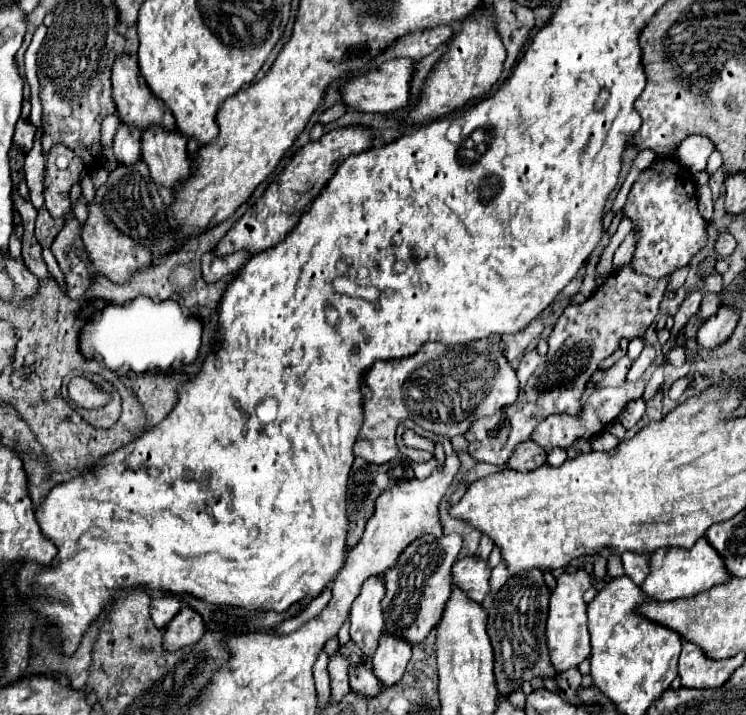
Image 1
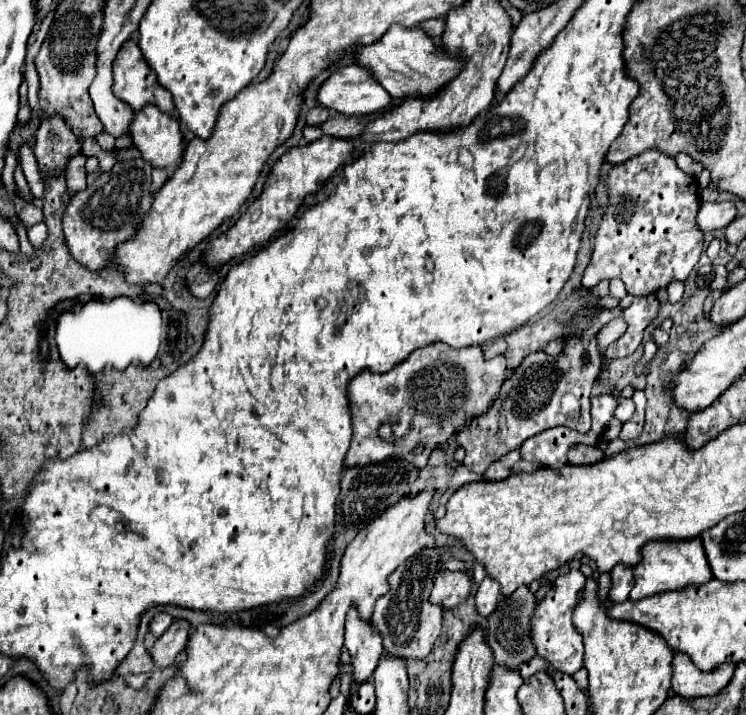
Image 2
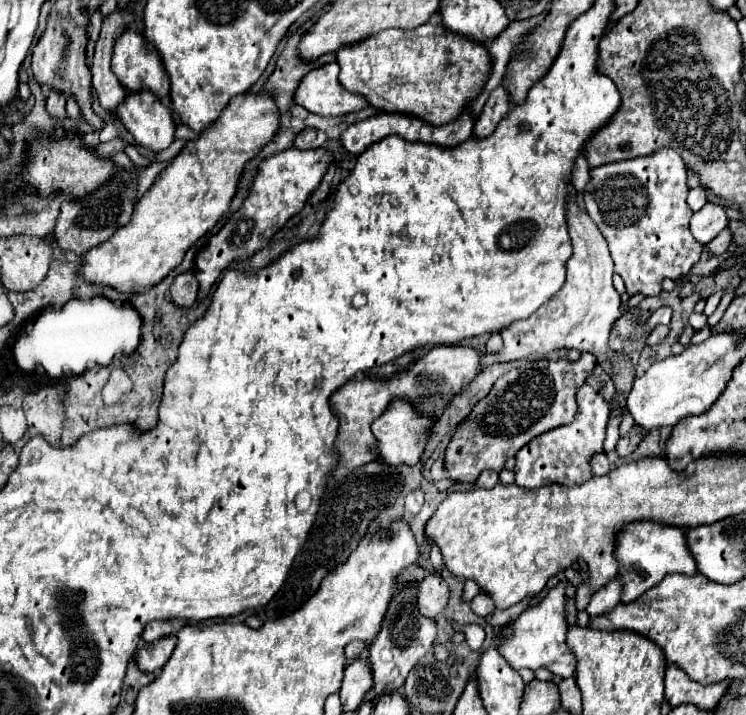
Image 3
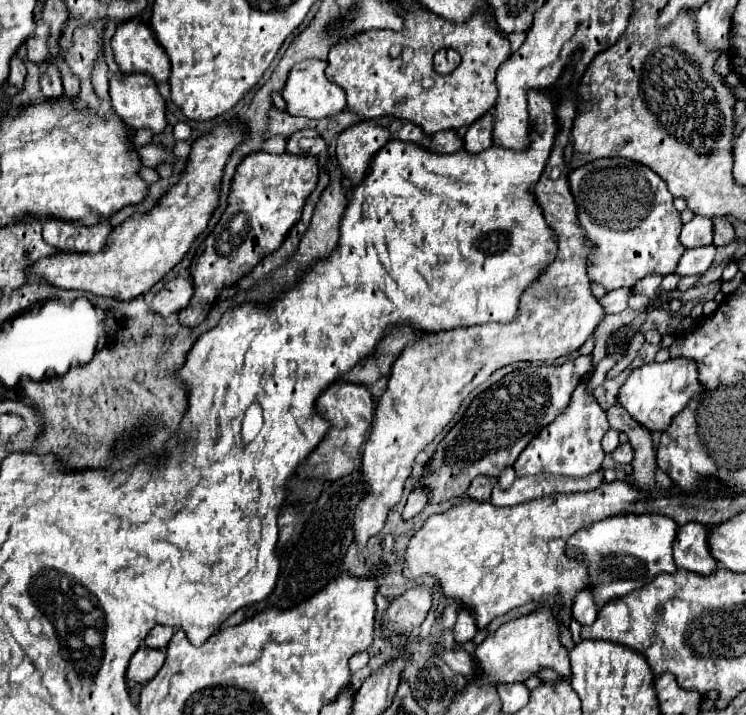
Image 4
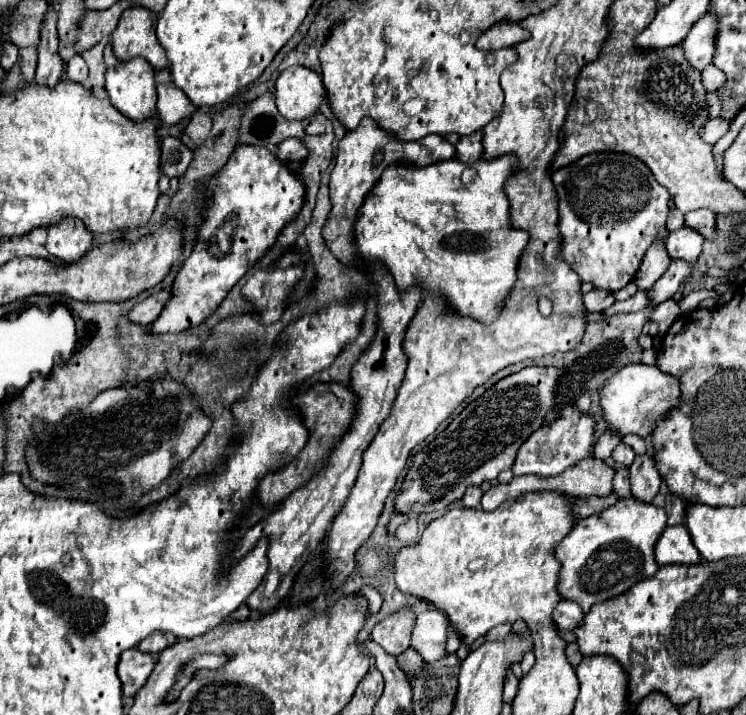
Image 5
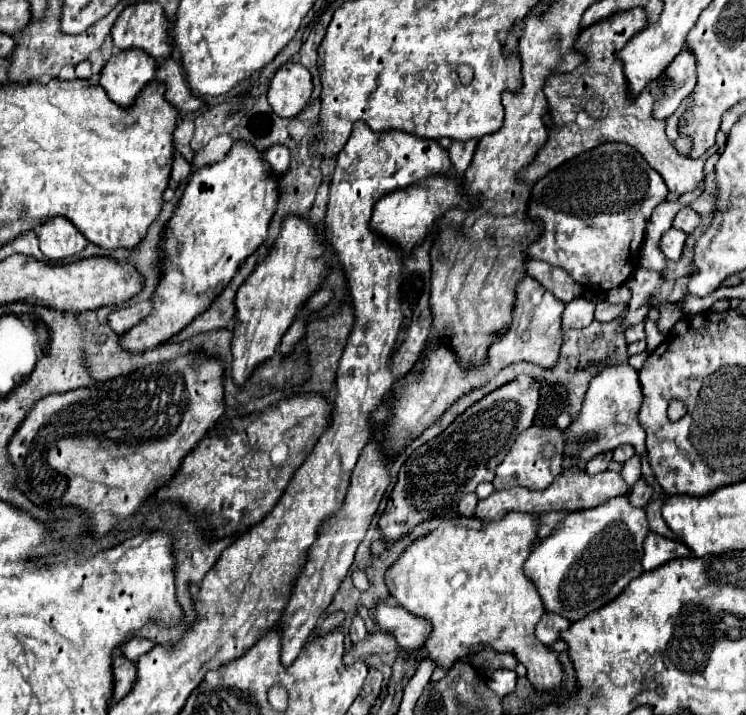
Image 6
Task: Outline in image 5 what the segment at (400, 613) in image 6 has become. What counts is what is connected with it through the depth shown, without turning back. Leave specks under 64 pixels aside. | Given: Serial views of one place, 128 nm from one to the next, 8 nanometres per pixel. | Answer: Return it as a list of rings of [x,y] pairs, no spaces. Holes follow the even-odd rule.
[[[440,610],[420,612],[416,618],[410,646],[420,652],[424,662],[434,664],[434,662],[442,660],[446,654],[448,628],[450,628],[450,622],[444,612],[440,612]]]

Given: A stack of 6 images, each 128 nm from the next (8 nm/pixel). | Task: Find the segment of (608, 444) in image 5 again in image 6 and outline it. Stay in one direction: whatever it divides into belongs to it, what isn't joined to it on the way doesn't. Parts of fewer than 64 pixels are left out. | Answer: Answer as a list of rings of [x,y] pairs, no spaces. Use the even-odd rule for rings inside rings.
[[[602,452],[602,454],[594,456],[594,458],[586,464],[588,474],[598,474],[598,472],[606,470],[606,468],[608,468],[608,464],[610,464],[610,460],[612,460],[612,452]]]

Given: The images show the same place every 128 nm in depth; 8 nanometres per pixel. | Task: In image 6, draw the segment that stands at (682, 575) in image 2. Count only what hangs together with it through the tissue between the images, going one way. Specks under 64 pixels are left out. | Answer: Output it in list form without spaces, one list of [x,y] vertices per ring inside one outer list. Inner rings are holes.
[[[634,454],[634,456],[622,466],[622,478],[632,487],[639,480],[641,475],[641,456],[640,454]],[[624,494],[608,500],[608,504],[568,514],[550,536],[534,546],[524,570],[534,580],[546,610],[576,622],[614,600],[644,572],[642,544],[648,534],[646,510],[634,508]]]

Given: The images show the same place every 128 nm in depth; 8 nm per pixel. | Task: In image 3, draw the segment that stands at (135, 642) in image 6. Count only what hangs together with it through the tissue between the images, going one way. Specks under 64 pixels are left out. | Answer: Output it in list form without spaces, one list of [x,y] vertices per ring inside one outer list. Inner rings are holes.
[[[156,620],[156,622],[150,622],[146,628],[144,628],[144,634],[142,638],[146,642],[154,642],[158,638],[164,638],[164,636],[170,636],[174,630],[172,622],[170,620]]]

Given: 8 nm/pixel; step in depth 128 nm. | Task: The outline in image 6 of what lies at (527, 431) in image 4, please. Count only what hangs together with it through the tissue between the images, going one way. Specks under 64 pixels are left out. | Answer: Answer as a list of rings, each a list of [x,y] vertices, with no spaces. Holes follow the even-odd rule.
[[[520,374],[472,404],[442,434],[416,448],[402,464],[398,482],[380,518],[384,540],[390,542],[404,536],[422,520],[454,514],[464,494],[474,492],[480,482],[492,482],[496,466],[506,458],[514,440],[534,424],[538,398],[540,382],[528,374]]]

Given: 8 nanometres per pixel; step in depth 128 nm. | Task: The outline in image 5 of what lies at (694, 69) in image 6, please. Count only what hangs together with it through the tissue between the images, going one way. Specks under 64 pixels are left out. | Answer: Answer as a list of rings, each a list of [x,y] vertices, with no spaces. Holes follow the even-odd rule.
[[[708,12],[690,28],[688,36],[684,38],[686,56],[694,68],[704,70],[708,64],[712,64],[712,56],[716,52],[718,24],[720,18],[714,12]]]

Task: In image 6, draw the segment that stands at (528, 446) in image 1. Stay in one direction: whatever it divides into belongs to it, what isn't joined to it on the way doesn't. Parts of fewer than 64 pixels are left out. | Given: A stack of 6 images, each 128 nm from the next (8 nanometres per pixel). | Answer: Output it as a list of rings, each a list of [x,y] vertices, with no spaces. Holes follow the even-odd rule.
[[[466,494],[466,496],[460,500],[460,504],[458,504],[458,514],[472,516],[476,504],[478,504],[478,496],[476,496],[476,494]]]

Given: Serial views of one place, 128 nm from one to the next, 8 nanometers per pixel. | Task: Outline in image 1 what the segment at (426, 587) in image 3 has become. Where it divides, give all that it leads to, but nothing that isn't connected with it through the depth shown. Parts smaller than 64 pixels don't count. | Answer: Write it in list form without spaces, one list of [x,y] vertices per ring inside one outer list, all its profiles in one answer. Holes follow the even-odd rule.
[[[474,554],[460,558],[452,566],[454,584],[462,588],[478,604],[482,604],[490,596],[490,574],[492,568],[488,566],[488,560]]]

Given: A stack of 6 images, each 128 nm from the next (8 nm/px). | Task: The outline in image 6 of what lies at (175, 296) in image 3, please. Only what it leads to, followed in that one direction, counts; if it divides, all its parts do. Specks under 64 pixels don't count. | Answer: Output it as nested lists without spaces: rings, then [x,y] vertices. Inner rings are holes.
[[[150,300],[132,304],[132,306],[126,306],[126,308],[120,308],[120,310],[110,314],[110,326],[118,334],[122,334],[122,332],[130,330],[132,326],[136,326],[140,320],[144,320],[150,312],[152,312],[152,302]]]

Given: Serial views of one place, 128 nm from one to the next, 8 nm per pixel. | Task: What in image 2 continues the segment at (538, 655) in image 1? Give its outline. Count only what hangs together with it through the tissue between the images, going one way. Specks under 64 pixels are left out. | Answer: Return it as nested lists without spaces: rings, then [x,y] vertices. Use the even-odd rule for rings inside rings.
[[[520,586],[508,598],[502,598],[500,604],[496,606],[496,610],[488,616],[486,640],[494,650],[496,664],[506,666],[510,670],[520,670],[520,664],[524,664],[536,656],[536,648],[532,644],[532,624],[530,624],[536,606],[538,606],[536,594],[528,586]]]

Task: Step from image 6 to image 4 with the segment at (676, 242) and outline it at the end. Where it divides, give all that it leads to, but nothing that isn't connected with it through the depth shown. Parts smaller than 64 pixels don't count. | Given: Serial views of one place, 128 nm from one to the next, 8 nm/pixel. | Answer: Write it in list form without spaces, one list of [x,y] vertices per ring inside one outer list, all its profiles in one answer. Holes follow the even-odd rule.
[[[696,214],[690,222],[684,224],[680,232],[680,242],[686,248],[698,248],[704,244],[712,244],[714,238],[714,218]]]

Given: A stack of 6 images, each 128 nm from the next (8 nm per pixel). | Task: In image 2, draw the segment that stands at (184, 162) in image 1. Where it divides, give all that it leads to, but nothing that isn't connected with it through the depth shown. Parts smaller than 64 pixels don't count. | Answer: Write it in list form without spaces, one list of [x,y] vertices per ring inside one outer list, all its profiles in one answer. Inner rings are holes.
[[[144,108],[132,122],[132,142],[142,152],[142,158],[154,168],[162,168],[172,174],[184,154],[184,136],[180,122],[172,116],[164,116],[158,108]]]

